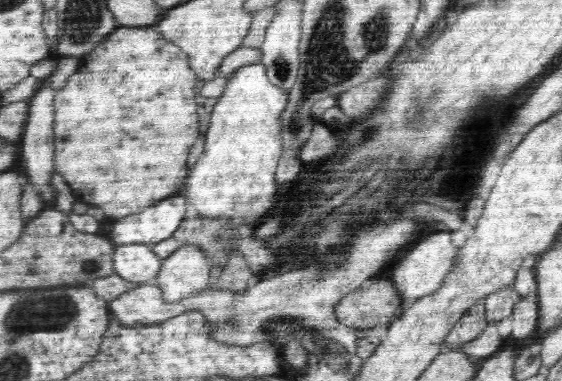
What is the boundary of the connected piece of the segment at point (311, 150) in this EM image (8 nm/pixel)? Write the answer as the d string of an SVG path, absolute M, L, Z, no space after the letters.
M317 123L312 129L310 138L304 146L301 146L298 156L299 159L305 163L312 161L321 161L325 158L331 157L336 154L340 148L340 139L337 135L333 135L327 125Z

